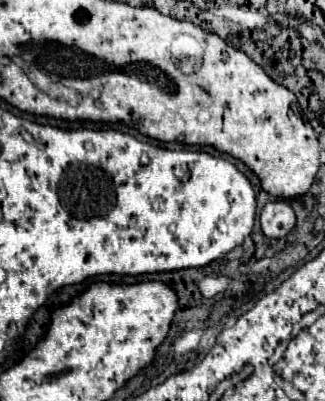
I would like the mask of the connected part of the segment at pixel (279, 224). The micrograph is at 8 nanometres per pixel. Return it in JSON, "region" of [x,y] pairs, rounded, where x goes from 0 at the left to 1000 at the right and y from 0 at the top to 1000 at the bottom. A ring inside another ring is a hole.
{"region":[[[843,499],[812,514],[800,554],[806,554],[806,579],[818,579],[825,594],[868,594],[905,569],[911,539],[886,504]]]}

